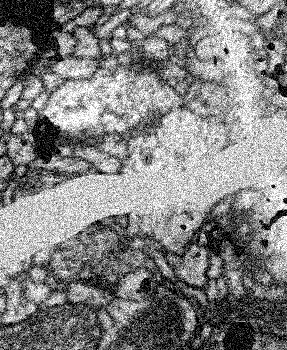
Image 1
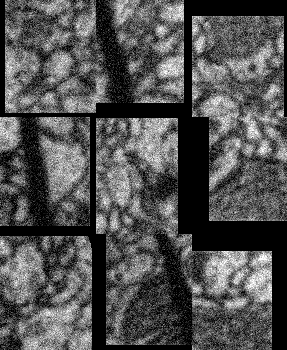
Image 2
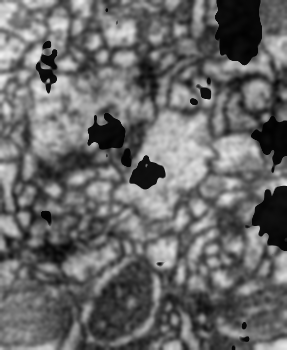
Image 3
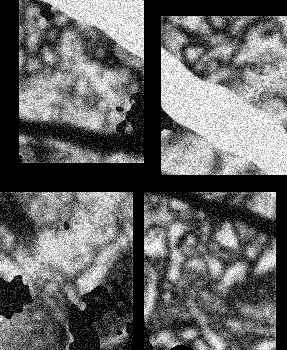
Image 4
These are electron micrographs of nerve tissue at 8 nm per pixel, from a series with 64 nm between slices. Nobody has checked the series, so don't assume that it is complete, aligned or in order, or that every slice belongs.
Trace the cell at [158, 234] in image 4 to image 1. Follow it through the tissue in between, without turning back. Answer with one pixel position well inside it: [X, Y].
[193, 272]

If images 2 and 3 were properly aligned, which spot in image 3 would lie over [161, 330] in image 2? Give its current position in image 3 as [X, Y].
[127, 339]

